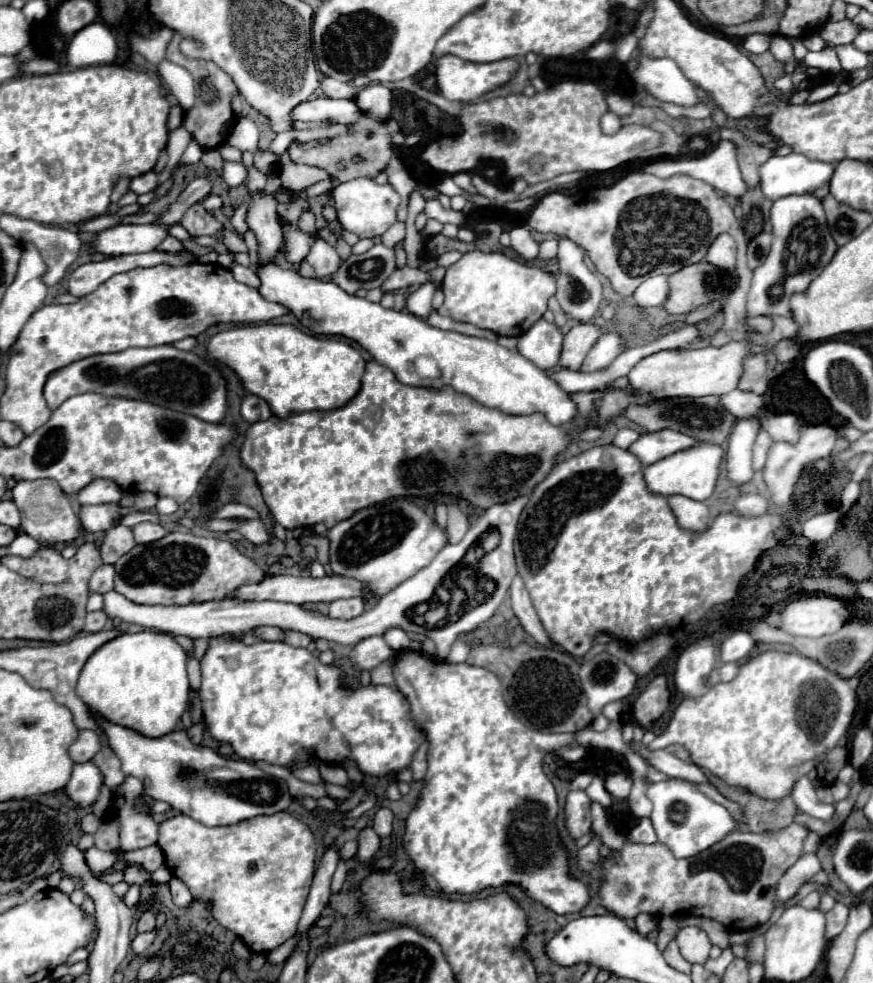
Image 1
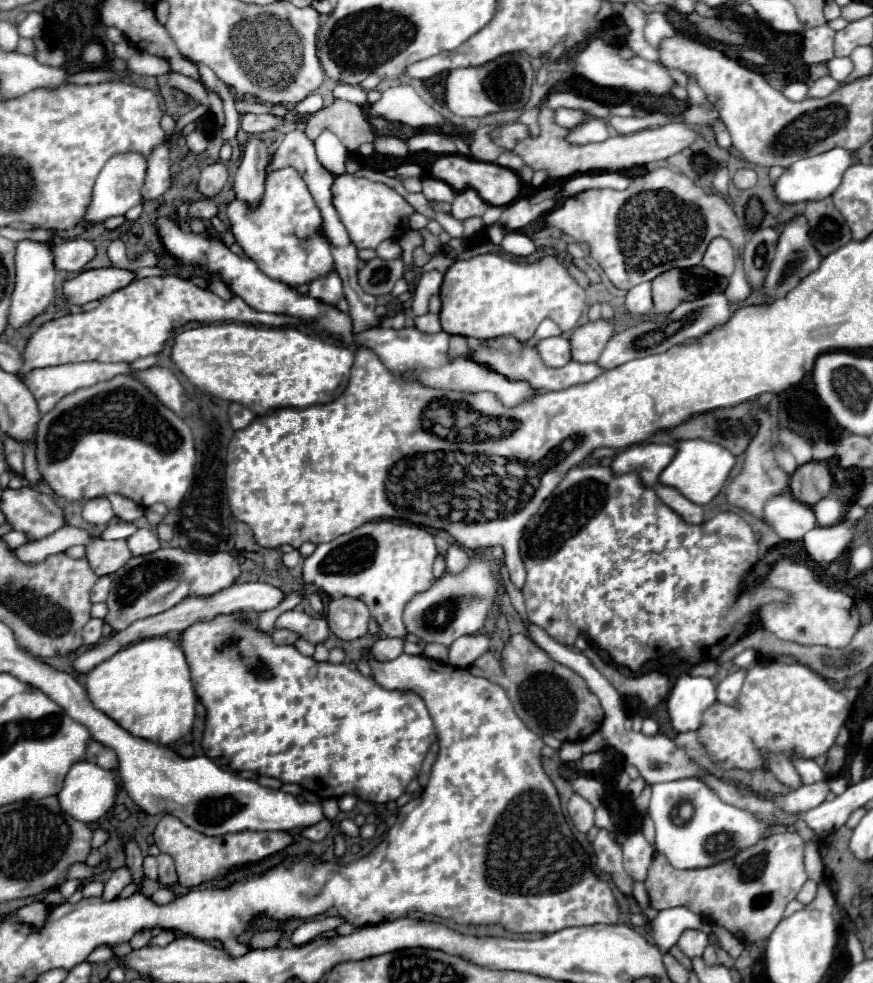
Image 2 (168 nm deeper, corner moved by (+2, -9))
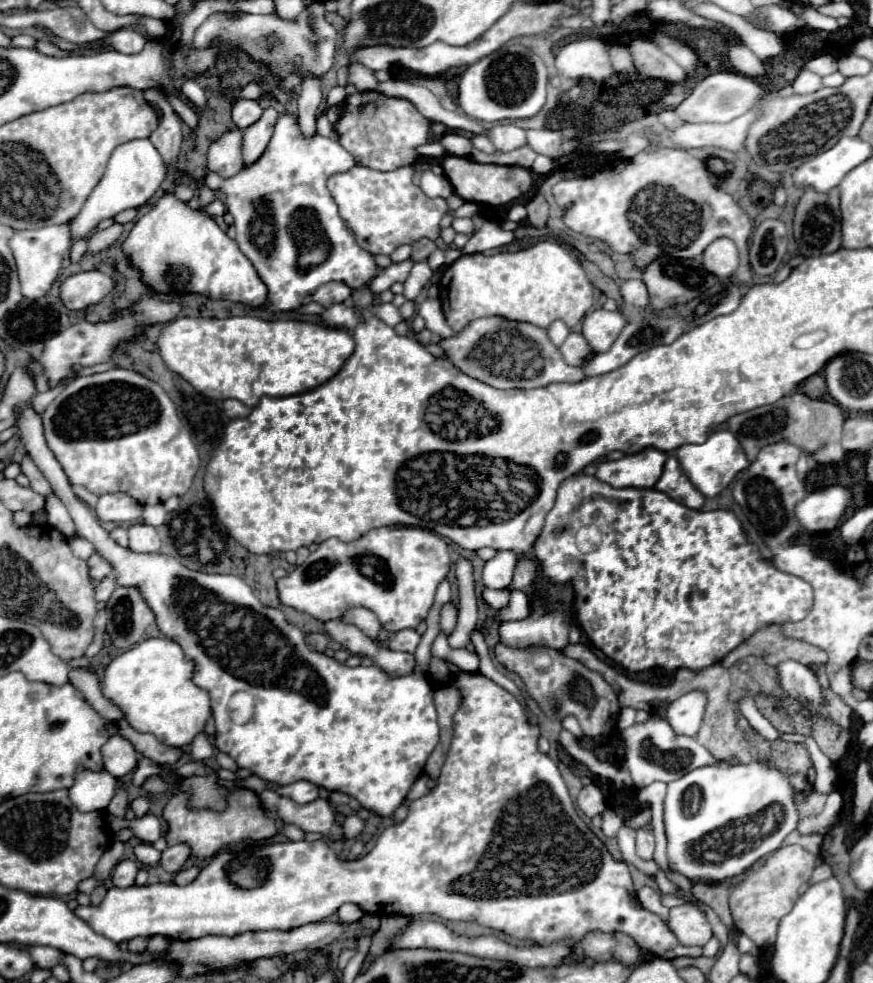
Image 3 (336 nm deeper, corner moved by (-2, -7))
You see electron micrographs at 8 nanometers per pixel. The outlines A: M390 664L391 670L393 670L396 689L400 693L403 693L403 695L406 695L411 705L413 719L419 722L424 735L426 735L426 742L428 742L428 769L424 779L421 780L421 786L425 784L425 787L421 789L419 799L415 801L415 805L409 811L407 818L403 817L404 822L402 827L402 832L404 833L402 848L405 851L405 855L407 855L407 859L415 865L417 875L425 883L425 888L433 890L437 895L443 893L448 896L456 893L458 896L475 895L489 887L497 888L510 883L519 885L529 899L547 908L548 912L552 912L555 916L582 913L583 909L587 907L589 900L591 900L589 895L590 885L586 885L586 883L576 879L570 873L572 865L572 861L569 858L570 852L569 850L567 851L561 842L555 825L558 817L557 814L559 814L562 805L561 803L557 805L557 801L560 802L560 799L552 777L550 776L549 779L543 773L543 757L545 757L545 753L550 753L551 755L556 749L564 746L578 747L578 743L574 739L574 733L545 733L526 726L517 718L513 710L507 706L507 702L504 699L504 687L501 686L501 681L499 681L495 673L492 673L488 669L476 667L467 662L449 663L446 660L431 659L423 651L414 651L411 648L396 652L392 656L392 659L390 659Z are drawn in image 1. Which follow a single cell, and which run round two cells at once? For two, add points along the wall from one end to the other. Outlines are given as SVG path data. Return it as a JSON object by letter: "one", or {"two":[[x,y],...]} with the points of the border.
{"A":"one"}

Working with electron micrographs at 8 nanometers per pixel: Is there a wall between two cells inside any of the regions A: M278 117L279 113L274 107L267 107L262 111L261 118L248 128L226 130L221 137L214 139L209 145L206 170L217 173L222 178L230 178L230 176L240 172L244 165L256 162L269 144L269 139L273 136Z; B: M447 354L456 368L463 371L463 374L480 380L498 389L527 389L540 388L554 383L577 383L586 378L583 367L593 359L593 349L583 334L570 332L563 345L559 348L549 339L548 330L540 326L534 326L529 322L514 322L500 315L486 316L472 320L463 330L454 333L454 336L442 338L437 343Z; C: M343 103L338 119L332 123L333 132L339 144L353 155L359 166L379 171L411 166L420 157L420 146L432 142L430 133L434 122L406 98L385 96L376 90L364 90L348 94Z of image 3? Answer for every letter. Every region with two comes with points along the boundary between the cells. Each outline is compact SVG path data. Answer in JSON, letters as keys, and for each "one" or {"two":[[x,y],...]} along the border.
{"A":{"two":[[243,130],[241,157],[244,164]]},"B":{"two":[[559,348],[562,358],[567,363],[582,367]]},"C":"one"}

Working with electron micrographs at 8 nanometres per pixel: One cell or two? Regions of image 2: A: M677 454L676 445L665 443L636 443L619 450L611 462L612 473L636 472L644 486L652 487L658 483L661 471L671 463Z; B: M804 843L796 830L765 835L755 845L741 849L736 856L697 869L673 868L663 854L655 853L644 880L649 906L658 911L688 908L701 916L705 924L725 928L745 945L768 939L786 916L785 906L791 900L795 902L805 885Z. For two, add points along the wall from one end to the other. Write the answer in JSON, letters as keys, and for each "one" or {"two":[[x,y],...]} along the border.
{"A":"one","B":"one"}

